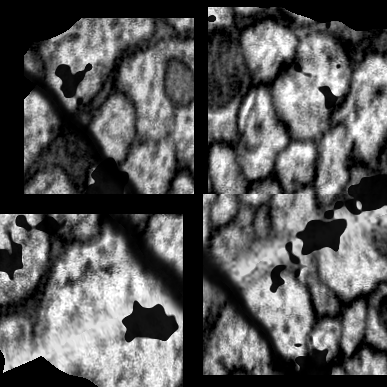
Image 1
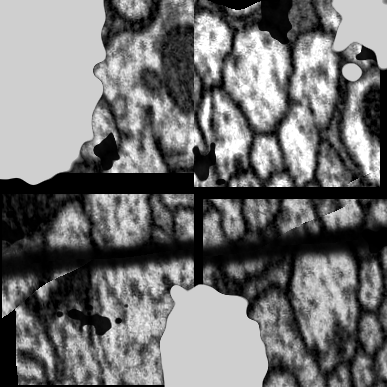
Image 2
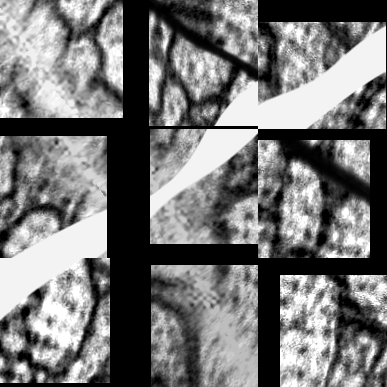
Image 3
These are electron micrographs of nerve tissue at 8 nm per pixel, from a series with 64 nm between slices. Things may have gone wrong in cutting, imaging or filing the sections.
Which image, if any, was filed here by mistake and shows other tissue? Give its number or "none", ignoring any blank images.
none

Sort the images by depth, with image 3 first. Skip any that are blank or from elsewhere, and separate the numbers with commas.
3, 2, 1

